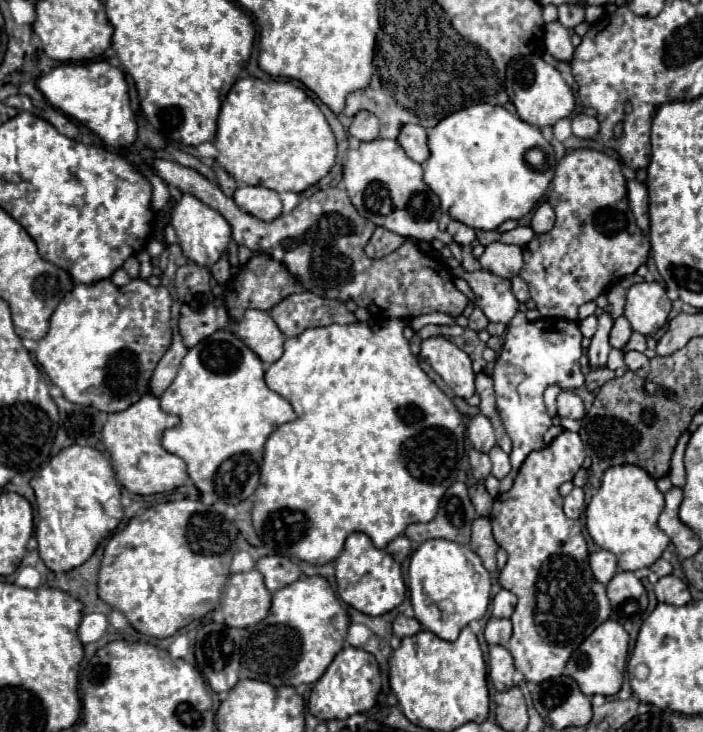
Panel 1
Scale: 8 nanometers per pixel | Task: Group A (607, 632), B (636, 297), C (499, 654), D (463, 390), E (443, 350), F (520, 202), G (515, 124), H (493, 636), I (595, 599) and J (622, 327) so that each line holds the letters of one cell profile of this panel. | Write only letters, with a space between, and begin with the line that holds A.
A
B
C
D E
F G
H
I
J

